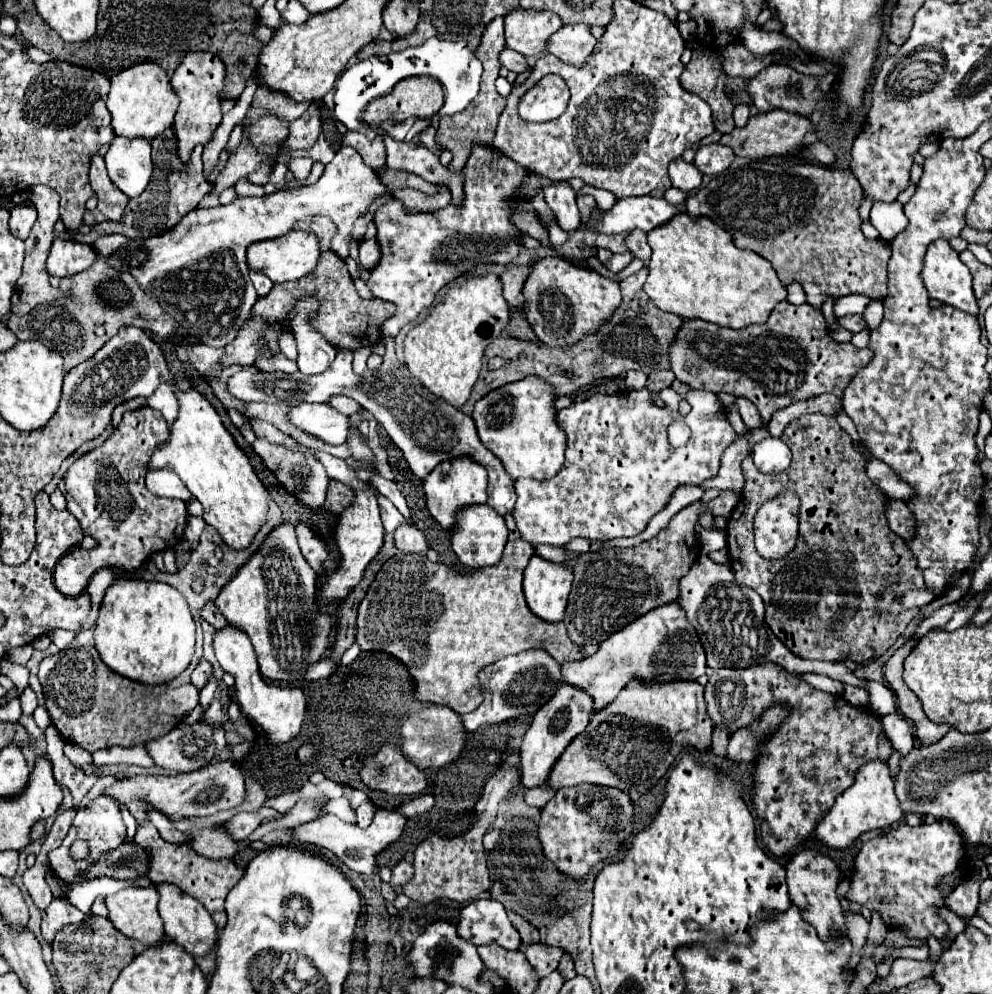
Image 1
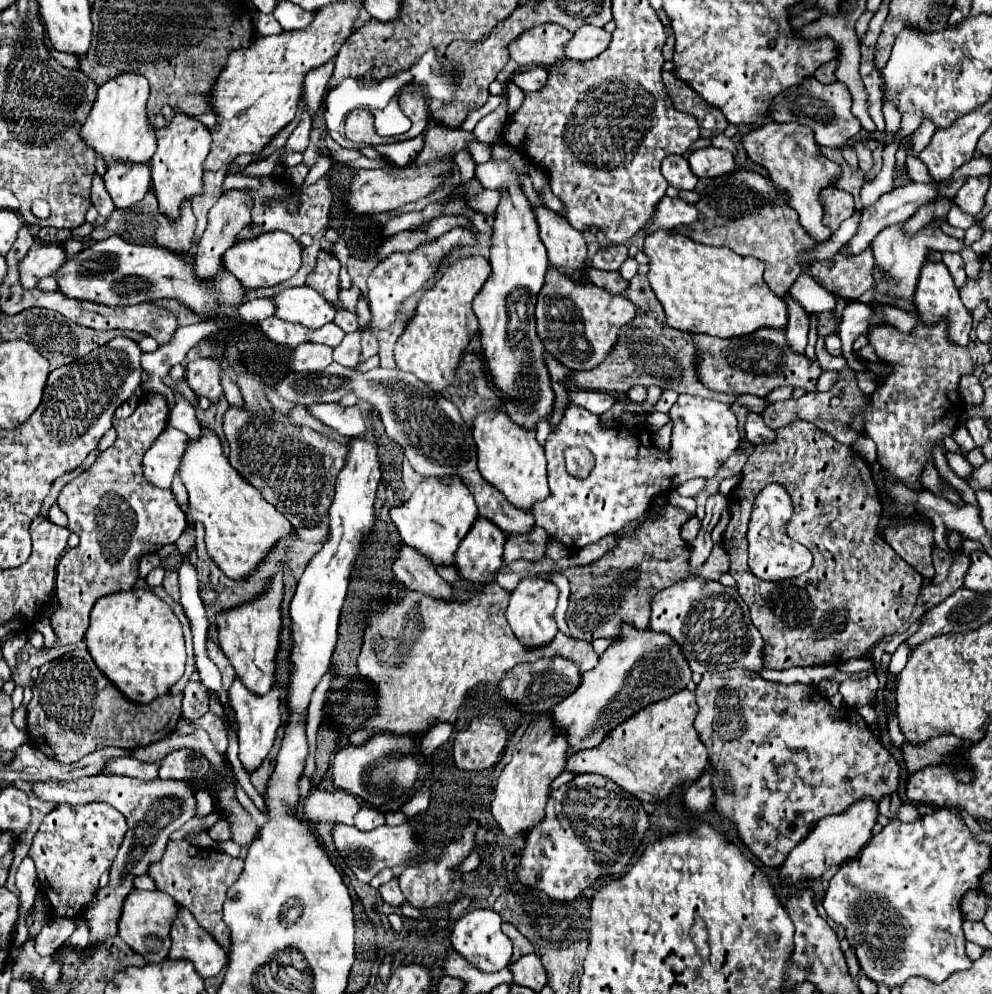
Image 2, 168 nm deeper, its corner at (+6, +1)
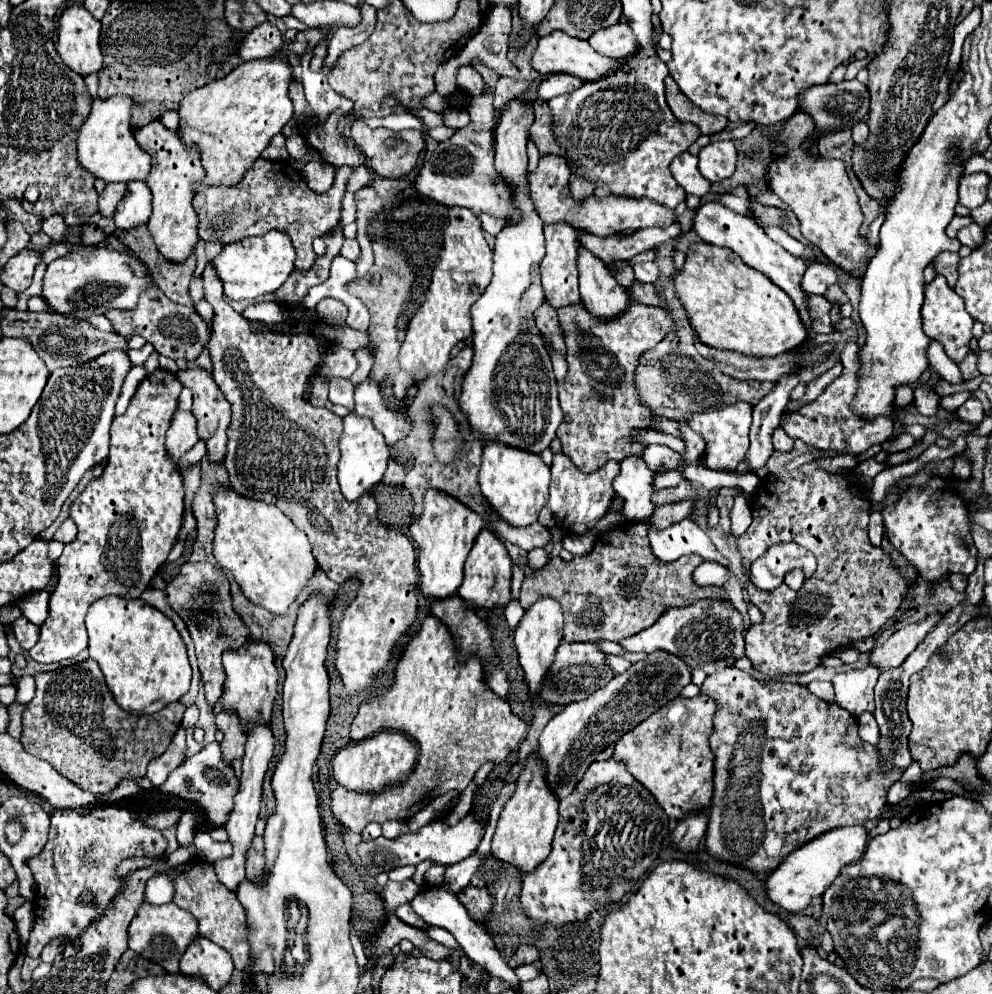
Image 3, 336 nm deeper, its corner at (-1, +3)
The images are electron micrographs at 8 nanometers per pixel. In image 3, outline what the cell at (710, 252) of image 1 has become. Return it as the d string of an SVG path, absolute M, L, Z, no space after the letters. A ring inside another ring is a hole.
M705 242L693 244L687 252L683 270L675 276L675 284L691 328L699 340L711 348L733 350L753 358L767 358L813 340L793 300L765 274L745 266L743 260L729 248Z

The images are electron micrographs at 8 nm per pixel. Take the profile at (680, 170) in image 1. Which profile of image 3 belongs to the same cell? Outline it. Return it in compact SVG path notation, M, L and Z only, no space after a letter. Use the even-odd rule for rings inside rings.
M683 152L671 162L671 174L677 180L677 184L685 188L687 194L705 196L711 188L711 182L705 180L697 168L697 156L689 152Z

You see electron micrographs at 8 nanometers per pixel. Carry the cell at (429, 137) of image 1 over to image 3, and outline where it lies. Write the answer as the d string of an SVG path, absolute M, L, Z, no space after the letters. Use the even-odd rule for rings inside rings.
M259 158L245 174L245 180L233 188L207 188L193 198L193 208L199 218L197 234L205 242L231 244L247 236L261 236L269 230L285 232L297 252L295 270L309 270L315 262L313 238L329 234L339 224L341 200L351 168L339 168L333 186L325 194L315 194L295 172L285 168L285 162L271 162Z

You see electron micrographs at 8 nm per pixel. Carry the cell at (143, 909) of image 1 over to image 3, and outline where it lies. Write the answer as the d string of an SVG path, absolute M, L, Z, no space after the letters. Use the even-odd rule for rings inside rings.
M141 904L137 916L133 918L133 924L129 926L129 948L143 956L149 962L155 962L163 966L169 974L177 974L179 970L179 960L185 954L187 946L195 942L199 936L199 924L179 908L177 904L161 904L161 906L151 906L151 904Z

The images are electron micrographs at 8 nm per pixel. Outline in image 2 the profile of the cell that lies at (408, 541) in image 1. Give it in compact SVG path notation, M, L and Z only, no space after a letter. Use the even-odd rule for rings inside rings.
M400 542L392 570L396 578L408 588L438 598L452 598L450 584L438 576L434 564L426 556L422 556L416 548L408 546L406 542Z

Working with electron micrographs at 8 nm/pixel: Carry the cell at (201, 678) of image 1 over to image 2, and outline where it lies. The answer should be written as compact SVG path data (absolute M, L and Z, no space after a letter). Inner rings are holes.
M188 680L184 688L184 702L182 702L182 716L188 720L198 720L210 710L210 696L206 686L200 680Z

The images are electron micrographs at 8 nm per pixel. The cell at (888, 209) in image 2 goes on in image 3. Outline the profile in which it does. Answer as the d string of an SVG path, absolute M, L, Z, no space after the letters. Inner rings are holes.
M811 262L809 268L805 270L803 278L801 278L801 290L811 296L811 294L823 294L827 290L827 286L835 284L837 282L837 274L835 274L837 268L831 268L831 266L821 266L821 264L815 264Z

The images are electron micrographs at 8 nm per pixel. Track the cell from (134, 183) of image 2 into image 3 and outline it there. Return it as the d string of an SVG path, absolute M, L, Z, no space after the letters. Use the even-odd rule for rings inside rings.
M145 182L127 184L127 196L121 198L113 214L115 228L121 232L135 230L141 224L147 224L151 216L151 196Z

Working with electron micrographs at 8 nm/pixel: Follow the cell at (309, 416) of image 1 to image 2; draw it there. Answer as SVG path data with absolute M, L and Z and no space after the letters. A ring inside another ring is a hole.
M314 404L314 406L308 406L308 412L314 418L318 418L322 424L330 426L332 430L336 430L348 438L356 438L356 436L364 434L364 430L366 430L358 406L342 408L338 404Z

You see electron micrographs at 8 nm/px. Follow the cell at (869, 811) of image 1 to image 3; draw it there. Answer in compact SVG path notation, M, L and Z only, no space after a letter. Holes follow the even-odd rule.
M853 826L837 828L837 832L825 832L825 836L817 836L817 840L811 840L805 848L797 848L797 852L791 852L767 878L765 892L769 900L787 912L803 912L815 896L821 896L829 888L845 864L853 864L863 856L867 840L867 830L863 826Z

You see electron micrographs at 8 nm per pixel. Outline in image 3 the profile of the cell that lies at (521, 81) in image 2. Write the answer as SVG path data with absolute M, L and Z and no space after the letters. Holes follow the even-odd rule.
M557 74L557 76L547 76L539 84L537 92L539 92L539 98L551 100L551 98L555 98L559 94L569 94L569 92L577 90L581 84L583 84L583 80L577 80L577 76L561 76L561 74Z

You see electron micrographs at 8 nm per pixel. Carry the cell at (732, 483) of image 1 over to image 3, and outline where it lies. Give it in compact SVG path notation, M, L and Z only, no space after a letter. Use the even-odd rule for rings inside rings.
M699 600L697 604L689 608L671 608L645 632L639 632L637 636L625 638L621 646L629 652L655 652L663 650L677 658L681 658L691 670L701 668L707 674L719 672L721 668L727 668L733 664L735 658L745 656L745 640L743 640L745 624L743 616L733 608L725 606L721 600Z

